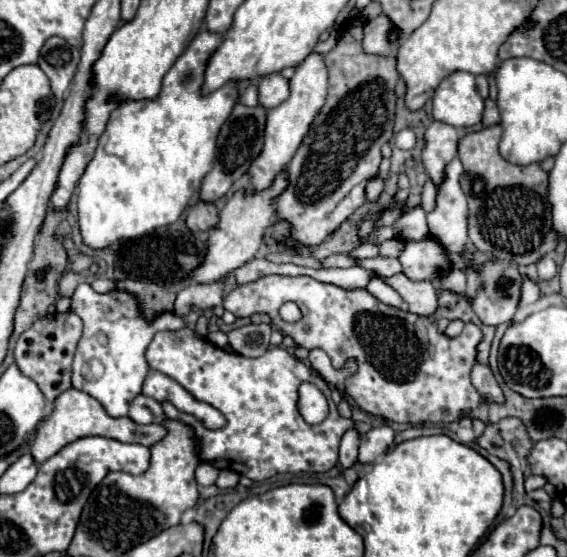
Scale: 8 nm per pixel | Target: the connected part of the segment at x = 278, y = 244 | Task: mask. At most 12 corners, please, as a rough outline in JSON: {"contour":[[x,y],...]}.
{"contour":[[276,220],[264,238],[266,248],[284,248],[288,254],[306,254],[292,238],[292,226]]}

